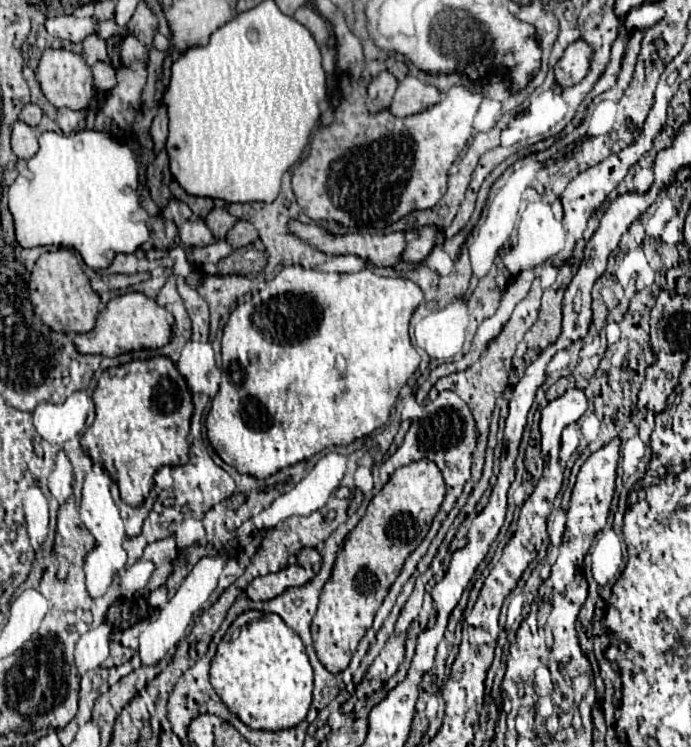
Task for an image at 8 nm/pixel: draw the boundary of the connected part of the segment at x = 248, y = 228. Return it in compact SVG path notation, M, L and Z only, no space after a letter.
M236 222L236 226L226 236L226 242L230 242L230 246L234 250L254 244L256 240L258 240L258 232L254 230L254 226L250 222Z

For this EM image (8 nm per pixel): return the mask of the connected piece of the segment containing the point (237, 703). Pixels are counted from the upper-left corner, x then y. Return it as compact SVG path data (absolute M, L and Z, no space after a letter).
M250 610L240 614L222 638L212 660L210 682L222 702L254 730L288 730L306 718L312 702L314 672L306 648L278 614Z

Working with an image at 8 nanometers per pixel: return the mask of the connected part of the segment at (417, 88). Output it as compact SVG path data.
M406 76L398 84L398 90L390 104L390 112L398 118L406 118L410 114L420 114L422 110L428 110L438 102L440 102L440 92L434 86L428 86L418 78Z

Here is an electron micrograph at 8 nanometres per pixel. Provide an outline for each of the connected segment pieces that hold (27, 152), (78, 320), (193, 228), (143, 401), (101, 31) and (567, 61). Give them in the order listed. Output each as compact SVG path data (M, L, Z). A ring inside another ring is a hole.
M16 122L12 126L12 150L18 158L30 160L38 152L36 130L24 122Z
M62 248L54 252L44 252L36 260L28 288L30 288L30 302L36 316L40 316L40 320L46 326L50 326L54 332L82 334L94 328L102 302L100 296L90 288L90 280L82 272L72 250Z
M186 220L184 224L180 224L178 232L184 248L202 248L214 242L214 236L204 224L204 220Z
M160 356L104 370L92 398L96 404L96 420L80 440L82 450L118 484L122 502L140 506L154 486L154 474L162 466L182 466L188 462L192 418L188 384L174 362Z
M114 20L101 22L96 29L96 33L104 40L109 39L113 35L125 37L129 34L129 30L124 27L119 27Z
M576 40L574 44L570 44L564 56L560 58L560 62L554 66L556 82L564 88L578 84L590 72L592 56L594 56L594 50L588 42Z

